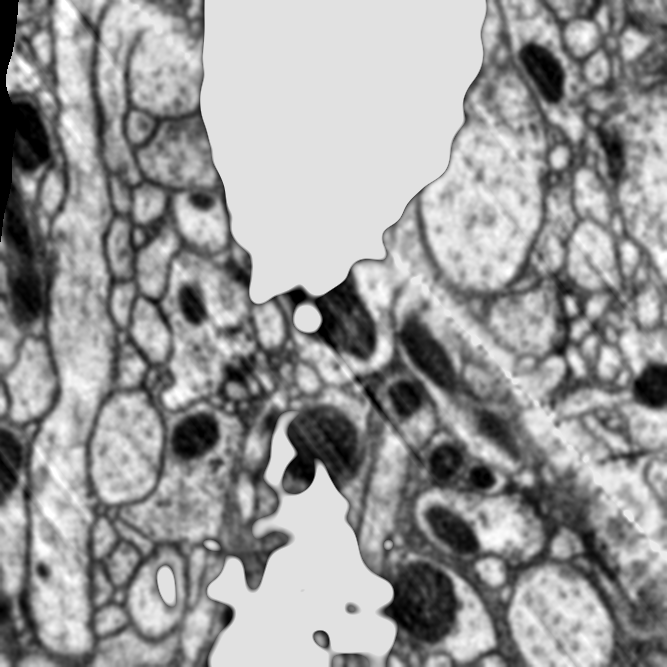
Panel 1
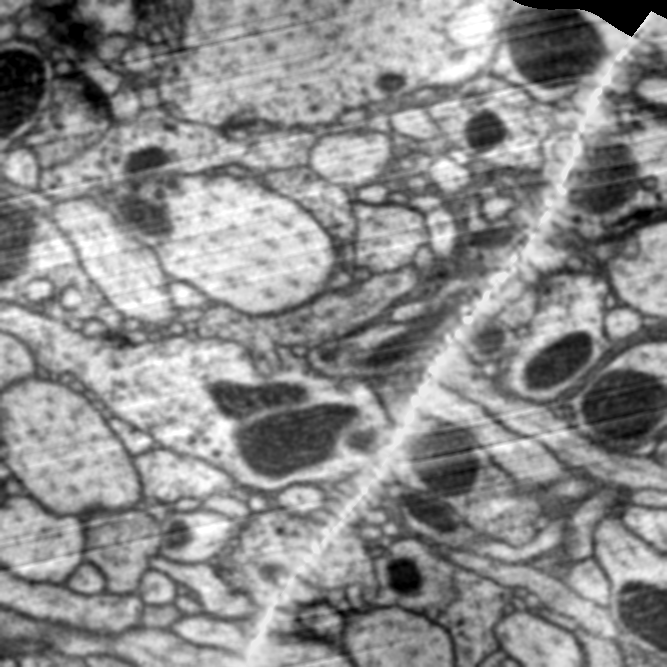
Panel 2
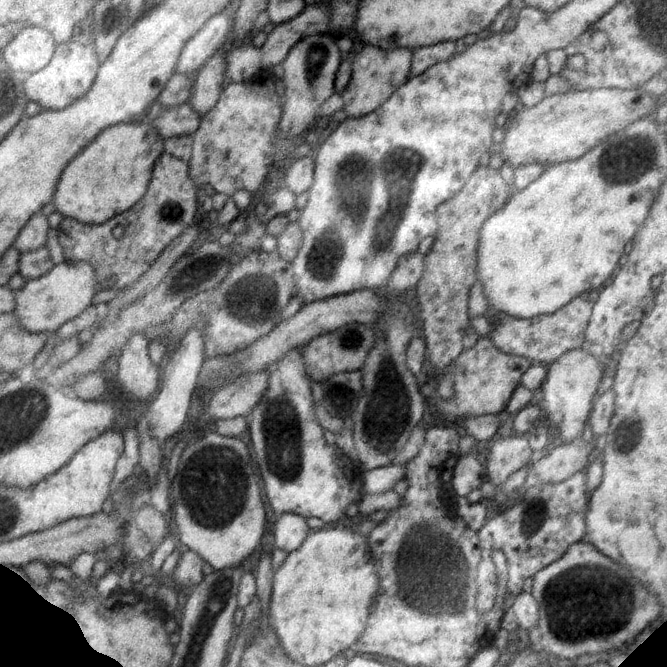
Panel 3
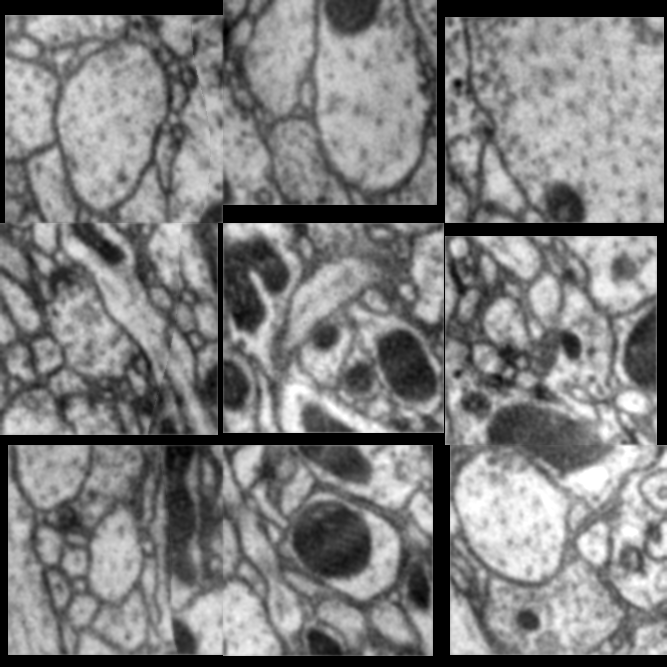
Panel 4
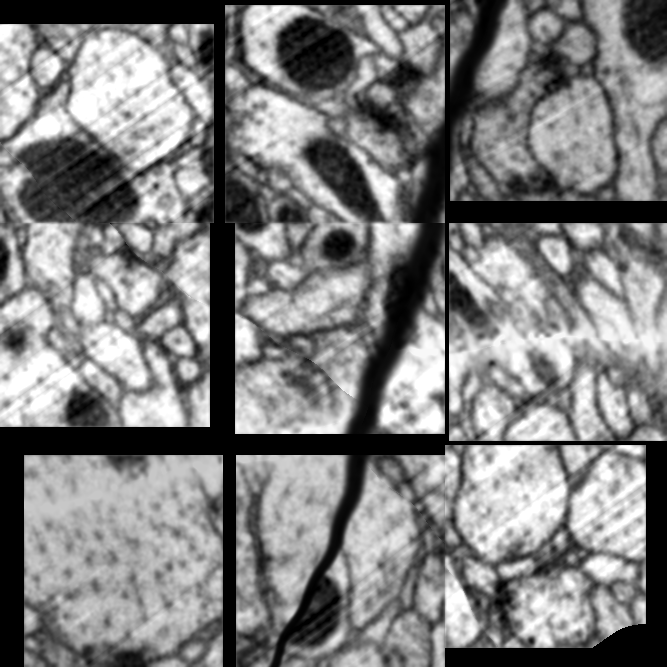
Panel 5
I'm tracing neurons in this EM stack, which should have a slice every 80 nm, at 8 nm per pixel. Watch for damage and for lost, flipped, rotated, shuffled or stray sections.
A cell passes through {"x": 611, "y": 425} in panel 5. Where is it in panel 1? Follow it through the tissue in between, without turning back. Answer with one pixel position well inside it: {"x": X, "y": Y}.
{"x": 149, "y": 201}

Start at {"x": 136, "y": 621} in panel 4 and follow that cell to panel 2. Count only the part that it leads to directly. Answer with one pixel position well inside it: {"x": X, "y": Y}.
{"x": 604, "y": 659}

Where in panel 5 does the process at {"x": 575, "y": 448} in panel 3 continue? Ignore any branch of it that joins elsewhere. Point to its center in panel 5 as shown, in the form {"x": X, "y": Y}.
{"x": 88, "y": 307}

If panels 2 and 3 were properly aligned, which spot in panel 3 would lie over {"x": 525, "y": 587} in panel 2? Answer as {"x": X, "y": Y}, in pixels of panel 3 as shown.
{"x": 102, "y": 315}

